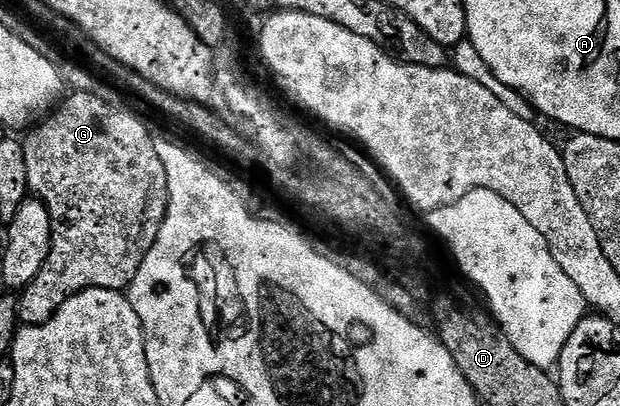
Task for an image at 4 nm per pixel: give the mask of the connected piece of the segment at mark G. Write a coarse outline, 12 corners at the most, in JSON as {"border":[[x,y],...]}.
{"border":[[70,93],[23,138],[51,248],[43,324],[124,291],[169,207],[144,120]]}

